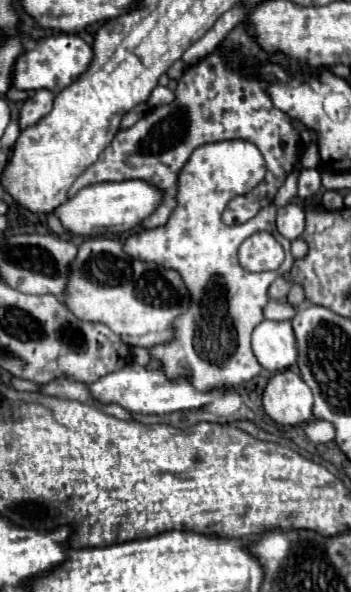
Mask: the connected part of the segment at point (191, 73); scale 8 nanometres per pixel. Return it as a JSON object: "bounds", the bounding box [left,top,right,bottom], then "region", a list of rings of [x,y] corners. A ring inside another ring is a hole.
{"bounds":[68,24,310,228],"region":[[[238,24],[224,40],[222,50],[214,50],[204,60],[200,60],[194,66],[188,66],[184,70],[182,78],[178,80],[176,88],[176,102],[166,106],[156,106],[146,112],[146,116],[136,122],[130,128],[122,128],[116,138],[108,144],[104,154],[88,168],[84,174],[76,178],[76,182],[70,186],[68,196],[72,198],[78,190],[84,186],[96,184],[96,182],[120,182],[120,180],[146,180],[164,190],[164,202],[160,208],[142,222],[144,228],[158,228],[168,222],[172,212],[176,210],[176,186],[180,170],[186,166],[190,154],[210,142],[222,142],[222,140],[248,140],[258,146],[258,150],[264,156],[266,162],[266,178],[252,188],[248,194],[236,196],[228,202],[222,220],[228,226],[244,224],[252,216],[256,216],[264,206],[272,204],[276,192],[284,184],[286,176],[292,172],[292,168],[298,164],[296,146],[300,144],[300,136],[290,124],[290,116],[282,110],[274,108],[270,102],[270,96],[266,92],[266,84],[260,82],[254,76],[246,76],[240,72],[234,72],[228,64],[224,54],[232,48],[238,48],[242,56],[248,56],[254,62],[278,62],[286,66],[292,72],[308,72],[310,68],[298,66],[292,60],[286,60],[282,54],[268,54],[264,52],[246,32],[246,24]]]}

